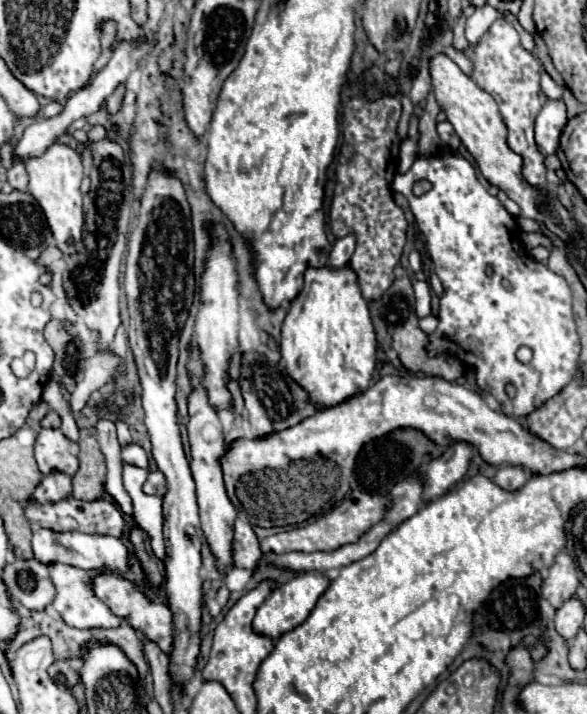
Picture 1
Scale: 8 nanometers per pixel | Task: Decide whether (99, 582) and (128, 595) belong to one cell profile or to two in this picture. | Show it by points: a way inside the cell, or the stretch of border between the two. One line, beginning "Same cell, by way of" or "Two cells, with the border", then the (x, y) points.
Same cell, by way of (116, 583)

